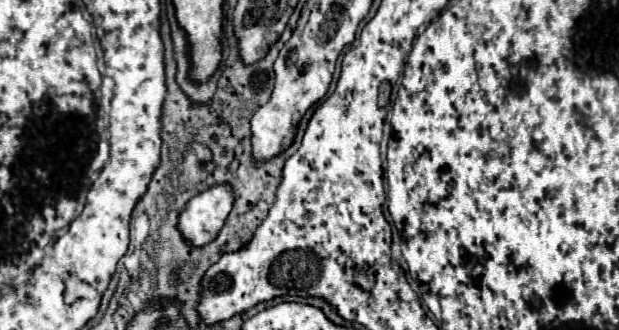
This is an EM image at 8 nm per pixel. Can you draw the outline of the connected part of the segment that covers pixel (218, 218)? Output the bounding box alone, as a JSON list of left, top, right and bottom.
[178,185,234,247]

